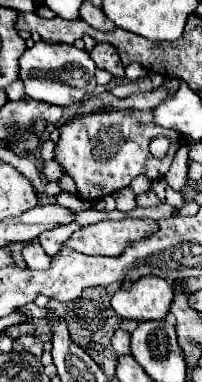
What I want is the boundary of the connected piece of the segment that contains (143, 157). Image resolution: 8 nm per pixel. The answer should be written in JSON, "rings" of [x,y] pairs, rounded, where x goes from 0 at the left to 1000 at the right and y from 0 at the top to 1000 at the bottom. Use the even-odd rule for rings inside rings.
{"rings":[[[624,285],[624,291],[465,291],[366,301],[297,332],[297,369],[277,380],[277,421],[317,437],[317,453],[376,474],[386,505],[416,521],[505,521],[644,484],[683,458],[723,458],[743,474],[802,469],[842,442],[871,395],[901,380],[901,359],[871,343],[832,343],[792,327],[752,327],[752,285]],[[772,353],[842,359],[851,380],[832,406],[792,421],[733,395],[733,374]]]}

